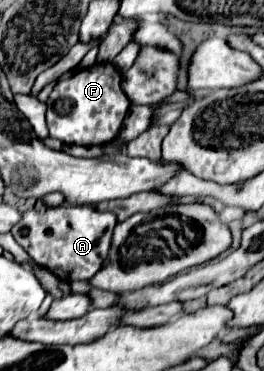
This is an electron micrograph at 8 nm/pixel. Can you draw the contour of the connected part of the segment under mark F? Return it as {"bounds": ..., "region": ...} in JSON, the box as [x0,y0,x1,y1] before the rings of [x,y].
{"bounds":[46,64,130,146],"region":[[[94,64],[90,68],[74,72],[62,82],[56,82],[54,90],[50,92],[46,112],[50,136],[68,146],[100,146],[112,142],[130,108],[130,100],[122,92],[120,82],[122,74],[114,64]]]}

